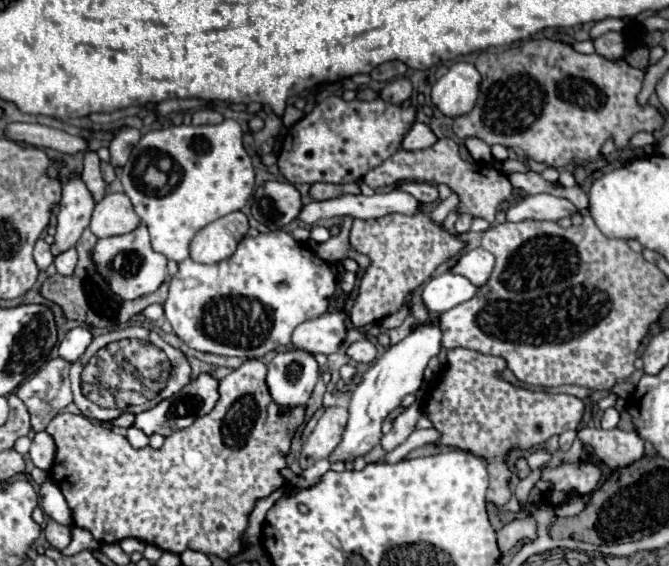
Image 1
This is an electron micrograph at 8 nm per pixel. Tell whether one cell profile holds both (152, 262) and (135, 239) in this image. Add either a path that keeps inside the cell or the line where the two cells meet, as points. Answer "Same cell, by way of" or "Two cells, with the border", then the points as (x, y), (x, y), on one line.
Same cell, by way of (144, 250)

